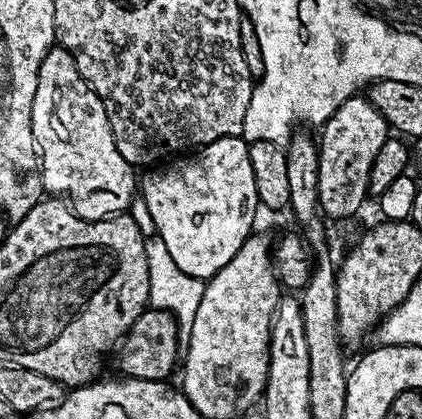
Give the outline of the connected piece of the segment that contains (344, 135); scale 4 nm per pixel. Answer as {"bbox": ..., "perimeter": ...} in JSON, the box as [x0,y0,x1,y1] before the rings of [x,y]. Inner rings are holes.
{"bbox":[318,94,392,220],"perimeter":[[[355,94],[337,108],[321,125],[322,140],[318,147],[318,202],[323,217],[342,220],[354,216],[368,200],[372,161],[380,146],[391,135],[392,129],[386,119],[372,106],[365,95]]]}

